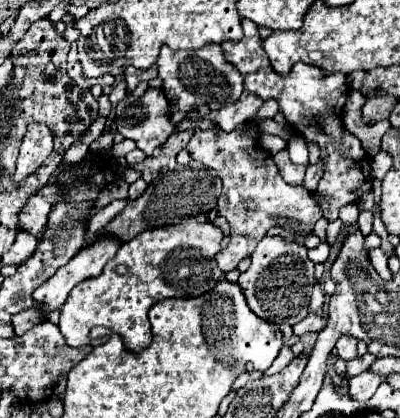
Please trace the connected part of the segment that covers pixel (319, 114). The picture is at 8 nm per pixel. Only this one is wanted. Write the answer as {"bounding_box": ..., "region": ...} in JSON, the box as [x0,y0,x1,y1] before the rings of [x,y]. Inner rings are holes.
{"bounding_box":[220,19,372,221],"region":[[[242,19],[244,37],[240,41],[224,41],[220,47],[224,51],[226,61],[230,61],[244,77],[244,89],[256,93],[258,97],[278,99],[280,111],[284,113],[286,121],[306,139],[320,145],[320,153],[324,157],[324,177],[318,183],[318,193],[324,195],[320,207],[324,209],[324,217],[328,221],[338,219],[338,209],[346,203],[358,201],[366,191],[372,189],[372,175],[370,175],[370,157],[362,149],[360,139],[354,137],[342,125],[342,107],[348,97],[348,85],[344,73],[326,73],[320,67],[296,63],[290,73],[278,75],[264,49],[262,39],[258,35],[258,27],[250,19]]]}

